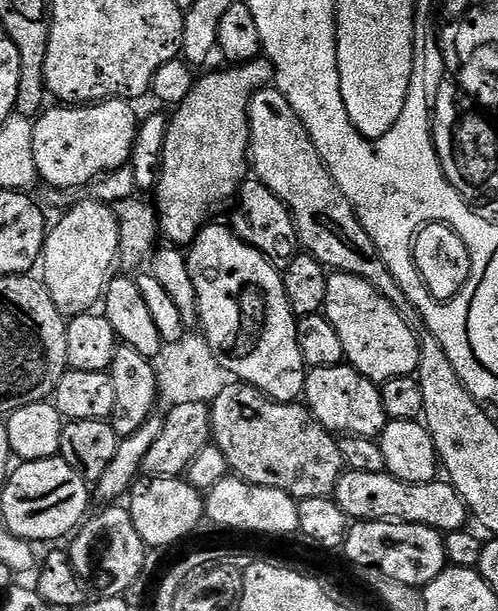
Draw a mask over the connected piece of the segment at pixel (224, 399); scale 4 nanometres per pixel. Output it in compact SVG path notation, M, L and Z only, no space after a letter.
M239 383L232 387L227 387L226 391L218 395L217 398L210 402L212 411L212 441L222 451L222 455L226 457L226 463L229 470L241 481L249 481L251 485L261 485L262 487L274 487L274 491L286 491L286 495L295 497L297 501L302 499L314 499L315 497L332 497L336 489L338 479L345 473L344 460L342 459L342 451L340 450L339 440L327 429L322 428L312 417L312 413L300 403L285 403L282 401L270 401L263 396L252 385Z

